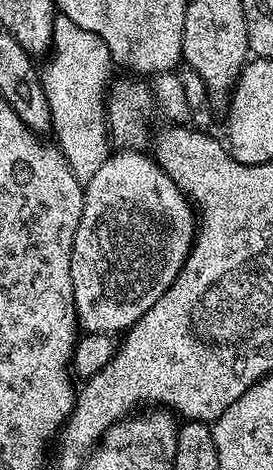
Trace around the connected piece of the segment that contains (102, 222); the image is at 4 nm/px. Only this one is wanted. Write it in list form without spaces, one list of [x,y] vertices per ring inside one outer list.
[[[120,149],[109,154],[108,159],[102,165],[102,169],[98,169],[98,173],[94,173],[94,177],[90,177],[90,181],[84,187],[84,208],[76,236],[72,242],[70,277],[74,285],[74,305],[76,306],[79,326],[85,332],[93,335],[117,333],[116,331],[120,331],[119,333],[127,332],[128,328],[134,326],[146,313],[146,309],[150,309],[150,305],[154,305],[154,301],[158,301],[158,297],[162,297],[162,293],[166,293],[166,289],[170,289],[174,277],[178,277],[178,273],[190,253],[192,243],[196,240],[197,226],[198,215],[188,196],[182,193],[182,189],[178,189],[176,182],[160,168],[160,164],[151,154],[131,149]]]

